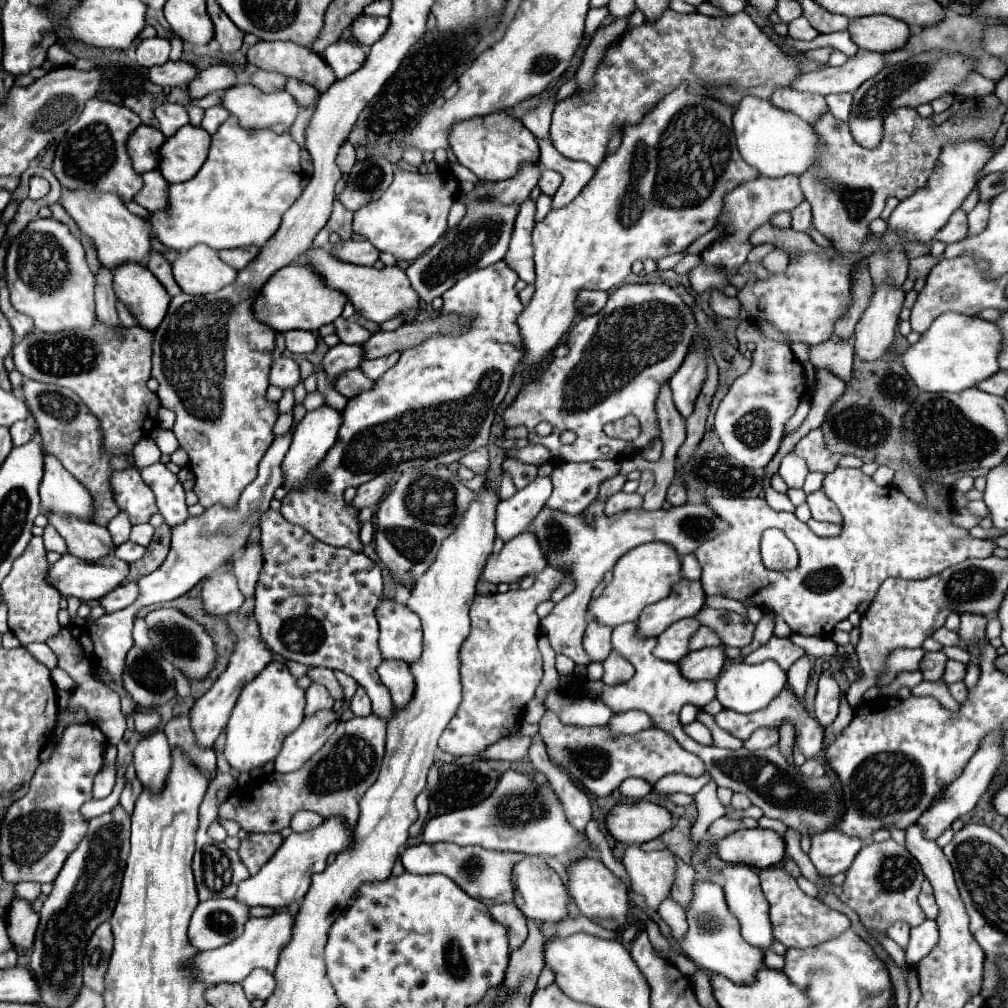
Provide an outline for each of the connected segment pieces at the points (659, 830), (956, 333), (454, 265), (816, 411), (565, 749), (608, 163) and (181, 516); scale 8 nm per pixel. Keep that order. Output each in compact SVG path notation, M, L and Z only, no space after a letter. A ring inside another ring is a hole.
M650 801L620 803L608 813L606 827L614 839L626 845L640 845L670 831L674 817L666 807Z
M950 311L936 317L920 341L900 355L900 361L920 391L960 393L1000 371L1000 349L1002 333L994 321Z
M490 201L472 203L458 227L448 229L446 235L432 249L428 249L428 253L420 255L416 261L410 263L406 275L410 279L412 289L420 295L422 301L432 303L434 297L446 293L460 277L466 277L474 269L482 269L502 261L508 249L510 235L514 231L516 215L518 207L504 207L500 203Z
M818 369L818 379L820 379L820 387L818 387L818 391L816 391L814 397L812 397L808 417L804 419L804 423L802 423L794 433L790 433L790 435L782 441L778 453L774 455L774 459L772 459L772 461L768 463L768 467L766 467L766 473L770 473L770 477L772 477L774 473L778 473L778 465L780 465L782 457L784 457L788 451L792 451L792 447L794 447L808 431L816 429L816 427L820 427L820 425L824 423L824 417L826 417L828 409L842 397L842 393L844 393L844 389L846 389L846 385L844 385L836 375L832 375L832 373L824 371L824 369Z
M546 711L540 721L540 735L548 745L550 759L596 797L608 797L628 777L642 777L648 783L656 783L668 773L698 777L706 771L704 763L696 755L688 753L684 747L680 747L676 739L654 727L644 729L636 735L612 739L606 727L570 727L564 725L556 713Z
M680 85L676 91L672 91L668 97L664 97L646 117L640 125L636 127L628 127L624 129L624 135L622 135L622 145L618 147L616 153L608 155L602 165L596 169L596 175L592 177L592 181L586 185L584 191L580 191L580 195L568 203L564 209L554 209L546 215L544 221L540 221L534 231L532 231L532 239L534 239L534 261L536 261L536 293L532 297L532 301L524 307L522 315L518 317L518 325L520 325L520 333L524 337L524 357L520 361L522 367L526 365L534 365L534 363L540 363L544 359L548 359L552 353L552 349L562 341L564 333L570 329L574 317L576 317L576 295L580 289L614 289L614 287L620 287L620 283L626 281L626 277L630 275L630 267L634 261L642 261L646 257L650 259L660 259L660 257L666 257L666 255L672 255L672 253L680 253L684 251L690 243L694 243L700 235L704 235L706 231L714 229L716 223L718 223L718 217L722 215L724 211L724 195L730 193L734 187L746 183L746 181L752 181L756 179L760 173L756 173L756 169L752 169L750 165L746 165L746 161L740 157L738 153L738 147L736 147L736 137L734 137L734 131L732 131L732 111L722 105L720 101L716 99L710 99L710 97L698 97L698 95L690 95L688 89L684 85Z
M154 463L148 469L142 469L140 475L144 483L148 483L150 489L154 491L158 499L158 509L170 527L188 519L188 509L184 503L184 487L180 485L178 477L172 471L168 471L166 465Z

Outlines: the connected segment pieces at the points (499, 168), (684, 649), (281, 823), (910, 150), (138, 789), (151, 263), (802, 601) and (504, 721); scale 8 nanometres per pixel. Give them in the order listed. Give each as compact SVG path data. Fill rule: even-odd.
M492 113L484 117L474 117L452 127L450 147L464 167L480 177L480 181L506 181L514 177L524 163L538 163L540 147L536 137L512 115Z
M680 619L672 623L664 633L658 635L658 645L654 649L654 655L664 661L678 663L688 653L688 641L698 627L700 623L696 619Z
M376 715L340 721L326 745L294 773L272 773L252 785L238 787L218 811L222 819L234 819L248 833L280 831L290 825L296 811L314 811L322 817L342 817L348 825L358 821L358 801L376 781L386 747L386 721Z
M1002 103L996 111L990 111L990 109L984 109L984 107L980 107L982 111L984 111L984 117L980 117L980 119L966 119L966 121L962 121L962 119L950 119L950 121L944 121L942 125L934 125L932 123L932 119L926 119L926 117L920 117L918 113L916 113L916 109L896 109L894 113L890 113L888 117L886 117L886 121L884 121L884 139L882 139L882 143L876 147L876 149L864 149L864 147L860 147L854 139L852 139L852 135L850 135L850 129L848 129L848 125L844 123L844 121L840 121L840 119L836 119L836 117L832 117L832 113L824 113L824 117L820 117L818 119L818 123L814 125L814 131L818 133L818 137L822 139L822 159L820 159L820 163L816 165L816 167L812 167L810 171L806 171L804 173L804 177L800 175L800 187L802 187L802 191L804 191L804 197L806 197L806 201L810 203L810 207L812 207L812 223L814 223L814 227L820 231L820 233L824 233L830 241L832 241L832 245L834 245L834 249L838 251L838 253L846 253L846 255L850 255L850 253L856 253L858 249L860 249L860 245L862 243L866 243L868 241L868 237L872 235L870 233L870 229L868 229L868 223L872 221L872 219L876 219L876 217L880 217L880 213L882 213L882 209L884 209L884 203L886 203L886 199L888 197L898 197L898 199L906 199L906 197L910 197L916 189L922 189L922 185L924 183L928 183L928 177L932 175L932 171L934 171L934 167L936 167L936 163L938 163L938 155L940 155L940 149L946 145L946 143L958 143L958 141L966 141L966 139L980 139L980 141L984 141L985 143L990 143L990 139L994 137L994 133L998 131L998 127L1000 127L1000 123L1002 123L1002 117L1004 117L1004 113L1006 113L1006 105Z
M136 777L134 781L126 781L126 783L124 783L124 789L122 789L122 795L120 795L120 805L122 805L128 813L132 813L134 803L136 803L136 799L138 799L140 793L142 793L142 785L140 785L138 777Z
M152 251L150 253L150 259L148 259L148 269L158 277L158 281L166 287L166 291L170 293L170 297L176 297L182 289L176 285L174 277L172 277L172 265L170 261L164 259L162 253L158 251Z
M836 469L834 473L828 473L824 479L824 491L826 495L838 505L844 521L842 531L836 537L818 537L814 535L808 525L798 519L793 512L772 511L768 503L762 501L762 497L710 497L706 503L716 511L718 517L730 523L730 529L724 535L718 535L710 539L708 543L700 545L696 549L696 559L702 565L702 585L706 595L722 595L736 599L750 605L766 605L772 607L774 613L780 613L790 629L800 635L824 635L832 633L836 623L842 619L848 619L852 611L864 601L872 601L878 587L888 577L900 577L900 579L928 579L936 573L942 573L944 569L962 563L970 557L990 557L996 545L992 541L972 539L966 529L954 527L950 523L950 499L940 499L936 483L926 485L926 505L916 505L910 501L900 489L888 485L880 487L876 485L868 475L864 475L860 469ZM776 527L782 529L788 539L796 545L800 553L800 563L792 571L770 571L764 567L760 559L760 537L762 531Z
M548 565L536 575L530 589L474 597L470 609L472 631L460 647L462 703L438 741L442 751L450 755L476 757L502 737L510 735L510 731L522 721L524 707L534 697L544 675L538 651L540 619L536 607L550 599L556 585L562 585L568 579L568 571Z

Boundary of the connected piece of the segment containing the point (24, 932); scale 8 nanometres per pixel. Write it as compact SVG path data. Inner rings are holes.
M14 899L8 909L8 937L16 949L32 949L32 941L38 929L38 913L32 911L24 899Z

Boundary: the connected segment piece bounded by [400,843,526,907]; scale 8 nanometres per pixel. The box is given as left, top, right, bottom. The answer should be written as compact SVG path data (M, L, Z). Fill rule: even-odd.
M420 843L420 845L408 847L400 859L408 873L418 873L418 875L444 873L460 889L464 889L464 893L468 893L470 897L482 899L490 907L496 903L512 903L514 901L512 869L524 857L526 855L522 855L522 853L488 851L484 847L460 847L460 845L450 845L450 843L432 843L432 845Z

